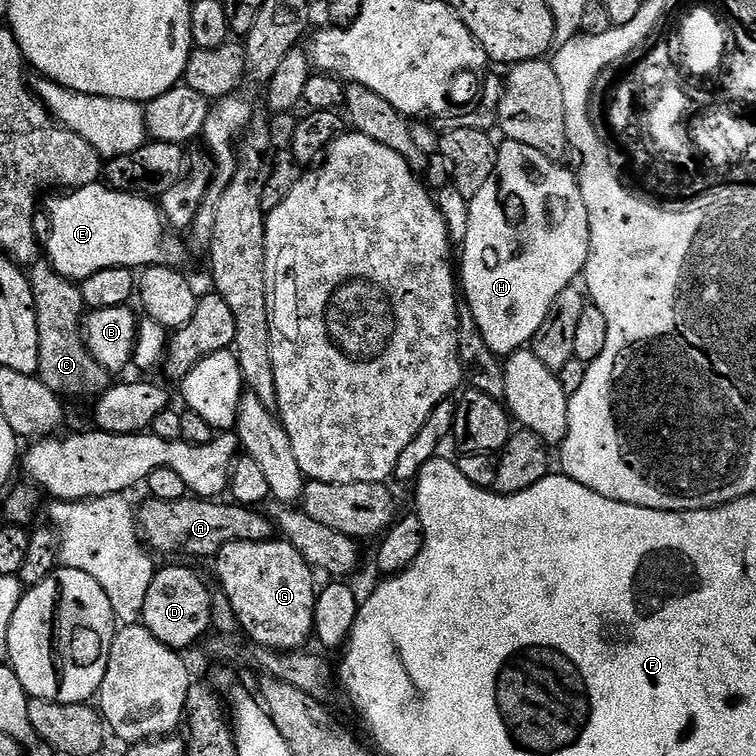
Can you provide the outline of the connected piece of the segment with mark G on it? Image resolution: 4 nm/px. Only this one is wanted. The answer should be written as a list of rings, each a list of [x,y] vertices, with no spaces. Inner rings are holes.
[[[273,538],[262,542],[230,542],[222,546],[222,550],[214,558],[216,576],[220,579],[222,595],[234,606],[236,623],[242,629],[243,635],[251,643],[260,644],[263,648],[270,648],[278,652],[291,652],[305,647],[304,644],[314,636],[312,623],[314,622],[313,608],[316,606],[318,583],[314,577],[314,570],[294,550],[294,546],[283,538]]]

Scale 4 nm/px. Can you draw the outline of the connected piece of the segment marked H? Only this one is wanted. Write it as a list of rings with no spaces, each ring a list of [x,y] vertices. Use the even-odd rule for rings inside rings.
[[[504,140],[496,149],[496,169],[492,172],[492,177],[478,190],[478,194],[470,197],[470,222],[466,230],[466,238],[462,245],[464,257],[458,260],[458,284],[462,289],[462,296],[470,306],[474,314],[474,322],[478,322],[478,330],[482,330],[482,338],[486,338],[486,346],[494,350],[497,356],[507,358],[513,352],[521,351],[525,346],[531,345],[534,334],[538,334],[538,326],[542,326],[542,321],[546,314],[550,314],[550,306],[554,306],[554,298],[562,294],[562,290],[573,287],[572,280],[581,275],[588,264],[588,251],[590,250],[590,218],[586,210],[586,202],[582,198],[580,181],[577,173],[572,172],[563,163],[546,158],[546,154],[538,154],[538,150],[530,150],[530,146],[522,146],[513,140]]]

